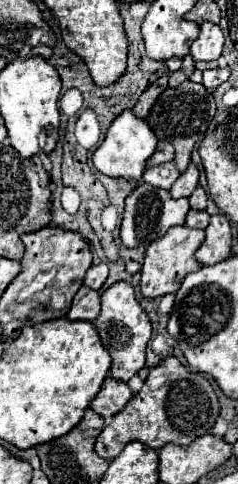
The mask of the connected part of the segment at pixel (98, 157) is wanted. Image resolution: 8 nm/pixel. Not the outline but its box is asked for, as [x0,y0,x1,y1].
[92,111,156,179]

